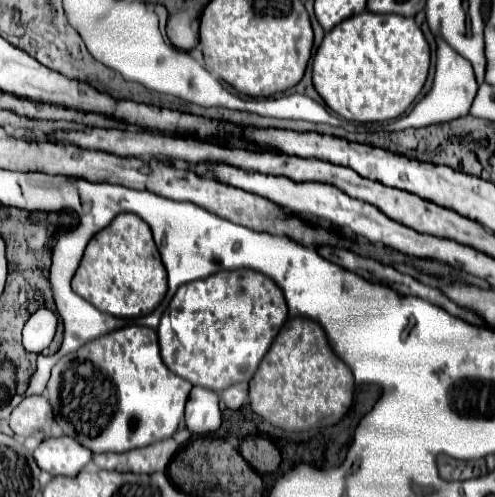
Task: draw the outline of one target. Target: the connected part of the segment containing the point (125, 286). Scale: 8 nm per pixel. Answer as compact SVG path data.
M121 213L105 229L97 231L87 243L73 277L73 291L99 311L115 317L129 319L151 313L165 297L167 273L153 243L149 225L133 213Z

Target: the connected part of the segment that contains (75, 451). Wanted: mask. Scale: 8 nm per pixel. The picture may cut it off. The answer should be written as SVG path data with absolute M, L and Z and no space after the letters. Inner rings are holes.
M47 437L33 451L37 465L51 475L77 475L89 461L91 451L83 449L73 437Z

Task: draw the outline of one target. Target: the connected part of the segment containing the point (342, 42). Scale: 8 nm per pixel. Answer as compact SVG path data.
M353 15L325 33L313 57L313 85L325 105L357 123L389 121L403 115L425 85L429 45L413 19L399 15Z

